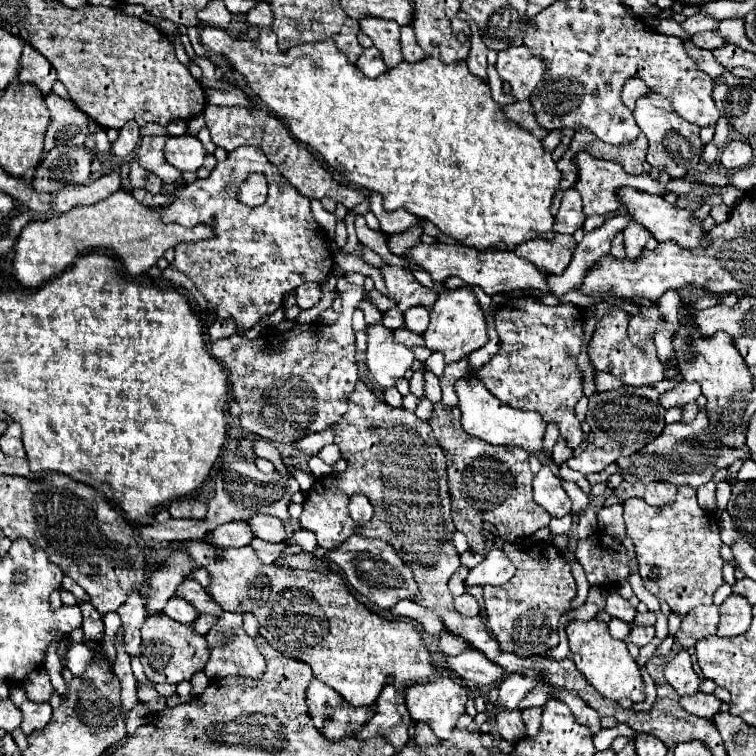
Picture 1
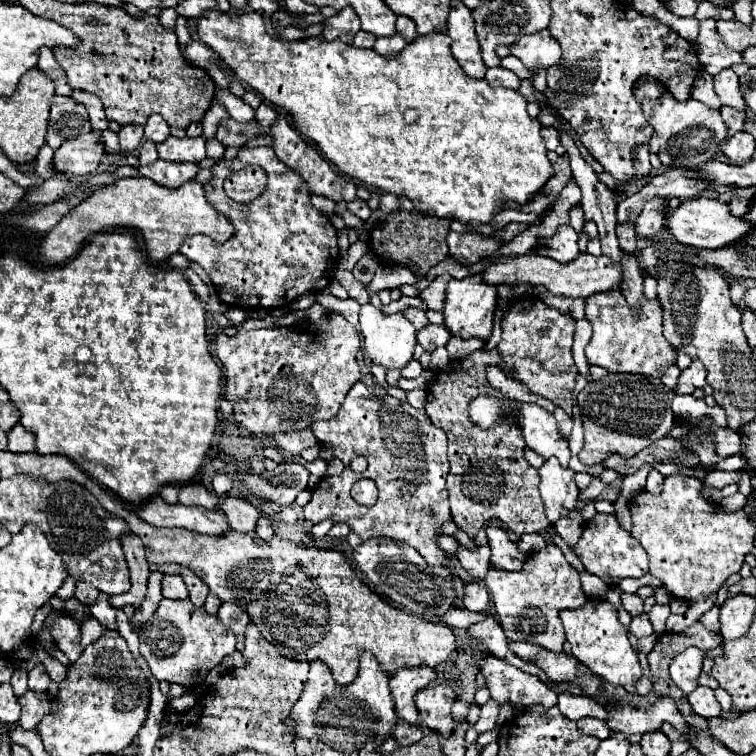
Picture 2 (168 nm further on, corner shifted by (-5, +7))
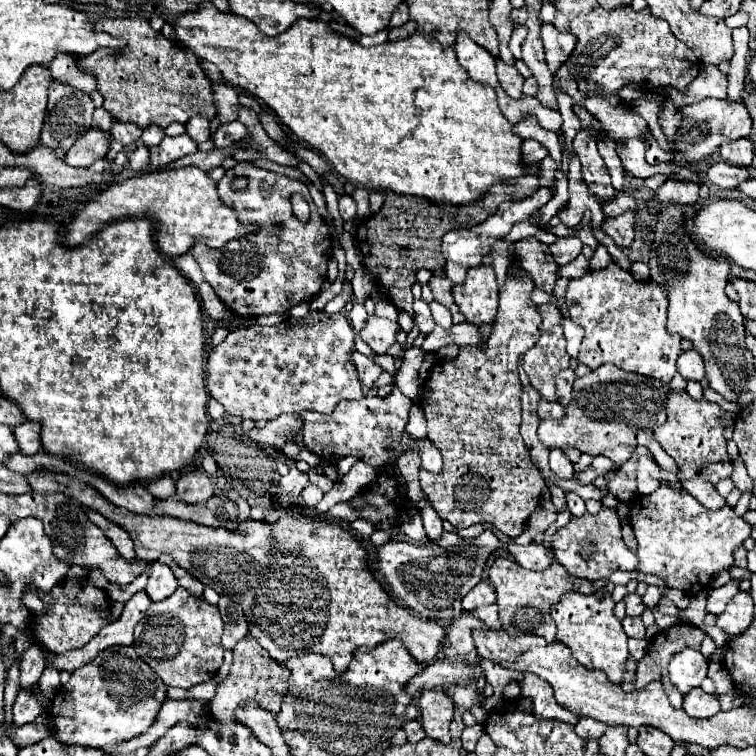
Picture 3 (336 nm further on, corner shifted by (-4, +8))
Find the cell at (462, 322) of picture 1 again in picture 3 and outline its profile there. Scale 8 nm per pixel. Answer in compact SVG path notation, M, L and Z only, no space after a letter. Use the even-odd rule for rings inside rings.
M479 265L469 269L465 283L453 287L453 299L469 323L493 323L499 307L499 285L493 267Z

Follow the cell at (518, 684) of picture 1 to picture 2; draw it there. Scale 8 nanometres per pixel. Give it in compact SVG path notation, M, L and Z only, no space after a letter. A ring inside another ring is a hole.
M488 700L482 706L482 714L480 714L480 720L474 724L474 730L478 734L484 734L484 732L492 730L494 724L496 724L496 718L498 718L498 710L500 710L500 704L494 702L494 700Z

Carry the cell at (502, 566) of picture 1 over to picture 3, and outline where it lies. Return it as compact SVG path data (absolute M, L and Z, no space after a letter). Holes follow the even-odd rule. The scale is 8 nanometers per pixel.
M511 541L507 545L507 549L509 549L509 553L515 557L515 561L521 567L533 569L533 571L541 571L541 569L549 567L549 563L553 559L551 553L547 553L545 545L541 545L541 543L531 543L527 547L521 547L521 545L517 545L517 543Z

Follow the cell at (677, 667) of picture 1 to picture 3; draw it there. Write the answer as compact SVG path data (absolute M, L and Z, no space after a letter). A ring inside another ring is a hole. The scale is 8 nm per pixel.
M691 647L675 653L669 661L671 683L683 695L689 693L693 687L699 687L701 681L705 679L705 675L707 675L707 659Z

